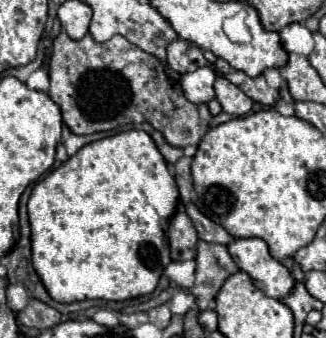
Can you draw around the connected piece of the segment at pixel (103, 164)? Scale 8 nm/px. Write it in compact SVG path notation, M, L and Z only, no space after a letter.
M143 130L119 132L115 136L83 146L75 156L51 170L33 188L27 211L31 229L31 260L49 296L57 302L75 300L124 301L151 294L169 258L167 224L179 204L179 188L153 138Z

